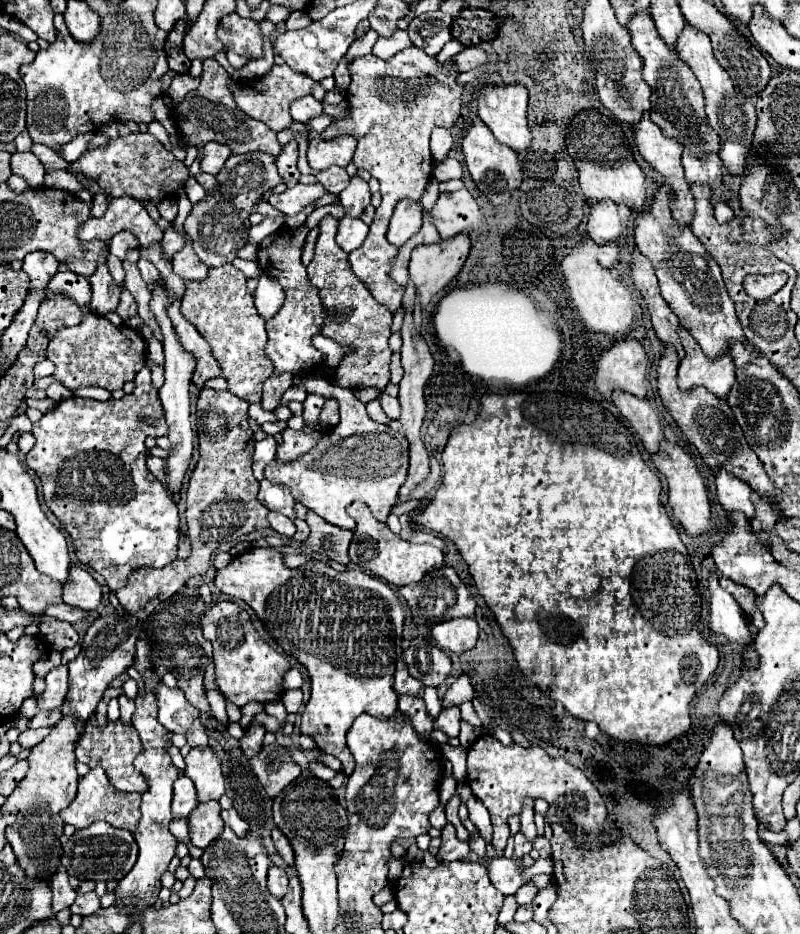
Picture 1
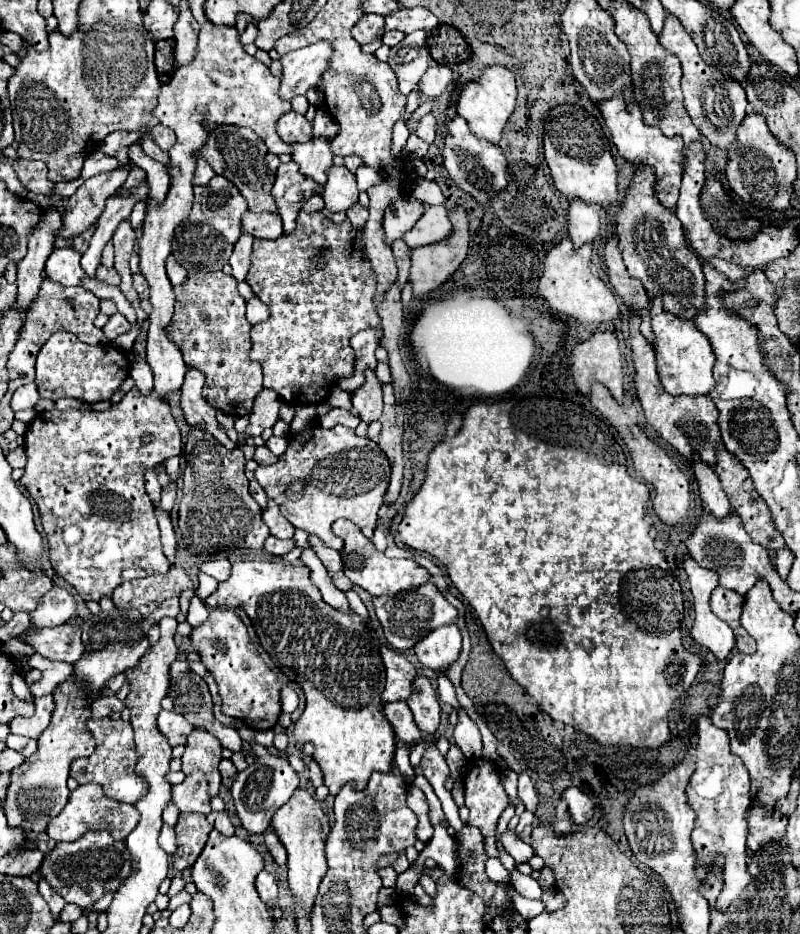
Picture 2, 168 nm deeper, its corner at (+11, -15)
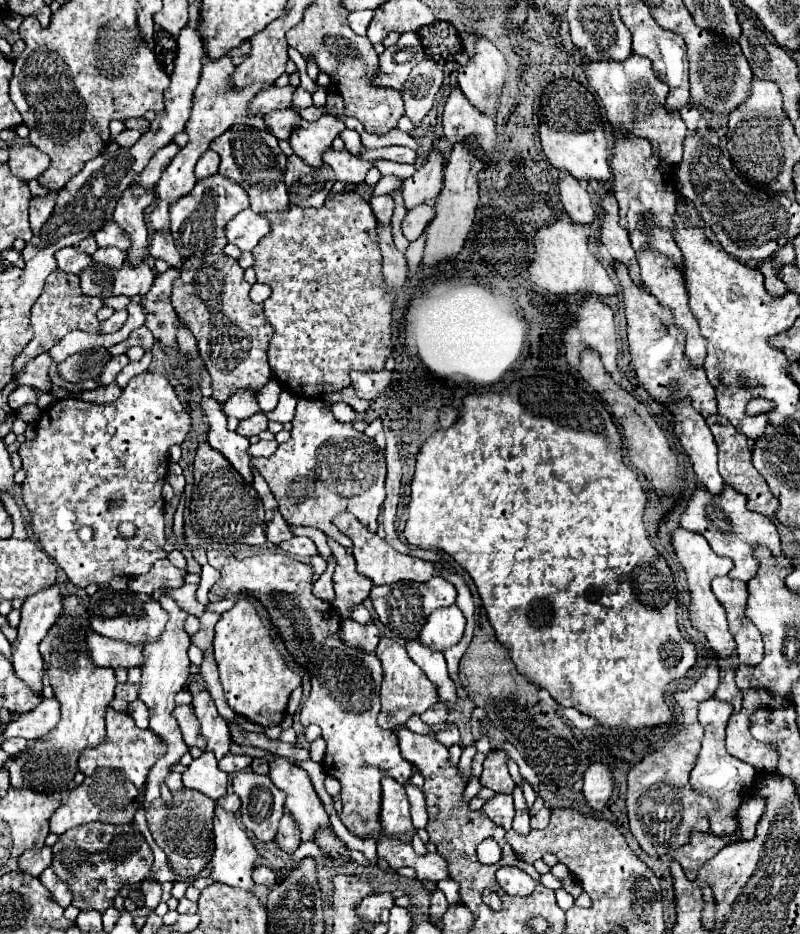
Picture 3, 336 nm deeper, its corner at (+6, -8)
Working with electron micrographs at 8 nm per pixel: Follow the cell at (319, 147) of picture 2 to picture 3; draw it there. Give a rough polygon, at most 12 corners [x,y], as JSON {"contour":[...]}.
{"contour":[[330,116],[302,120],[288,142],[306,164],[324,166],[322,154],[344,128]]}

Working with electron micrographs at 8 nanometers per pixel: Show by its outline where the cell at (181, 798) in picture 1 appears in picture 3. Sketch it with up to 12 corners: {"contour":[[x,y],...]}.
{"contour":[[204,752],[182,774],[186,788],[222,798],[228,774],[212,752]]}

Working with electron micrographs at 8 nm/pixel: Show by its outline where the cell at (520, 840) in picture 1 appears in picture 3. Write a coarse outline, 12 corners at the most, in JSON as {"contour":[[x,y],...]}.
{"contour":[[526,810],[516,812],[512,830],[522,834],[530,832],[530,816]]}

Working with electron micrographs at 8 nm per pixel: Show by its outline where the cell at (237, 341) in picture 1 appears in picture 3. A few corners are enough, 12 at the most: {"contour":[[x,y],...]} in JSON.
{"contour":[[226,254],[190,256],[172,306],[212,398],[260,392],[272,328]]}

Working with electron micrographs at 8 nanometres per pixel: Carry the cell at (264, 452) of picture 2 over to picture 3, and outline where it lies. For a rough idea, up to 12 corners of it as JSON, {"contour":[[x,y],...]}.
{"contour":[[260,440],[248,448],[250,456],[270,458],[278,442]]}

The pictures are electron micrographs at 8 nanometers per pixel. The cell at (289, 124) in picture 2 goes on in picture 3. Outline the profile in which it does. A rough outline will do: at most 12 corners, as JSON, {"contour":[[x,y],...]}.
{"contour":[[298,110],[266,114],[270,134],[288,140],[302,120]]}

